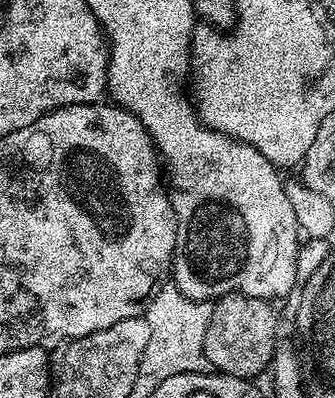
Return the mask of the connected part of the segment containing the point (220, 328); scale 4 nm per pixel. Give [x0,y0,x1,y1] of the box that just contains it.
[203,293,279,379]

